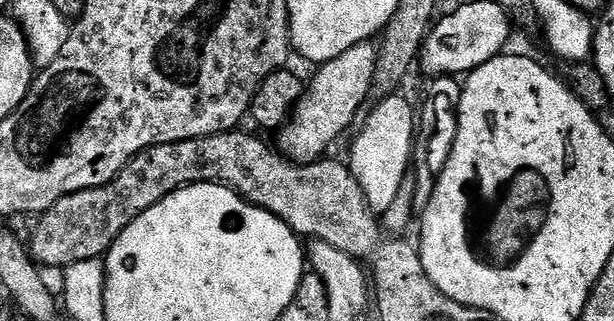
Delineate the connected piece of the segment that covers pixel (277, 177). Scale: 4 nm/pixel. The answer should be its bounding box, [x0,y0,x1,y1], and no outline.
[26,128,382,268]

